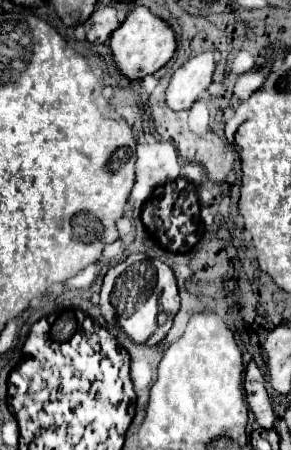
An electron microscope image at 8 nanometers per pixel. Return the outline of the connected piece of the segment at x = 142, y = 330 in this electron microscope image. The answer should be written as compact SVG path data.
M129 256L117 266L109 268L101 286L101 314L107 322L117 320L117 324L139 344L161 342L179 310L179 294L173 270L155 258Z

